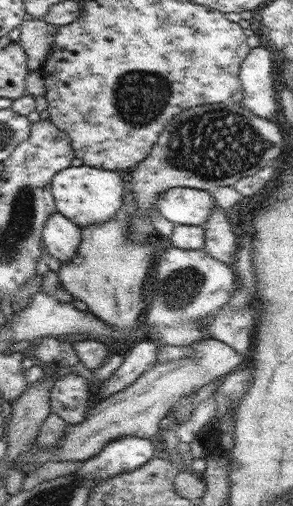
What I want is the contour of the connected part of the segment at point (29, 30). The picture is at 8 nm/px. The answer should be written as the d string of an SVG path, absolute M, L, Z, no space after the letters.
M44 19L25 20L20 26L19 43L26 51L26 62L30 71L40 70L54 44L54 36L59 27L54 27Z

